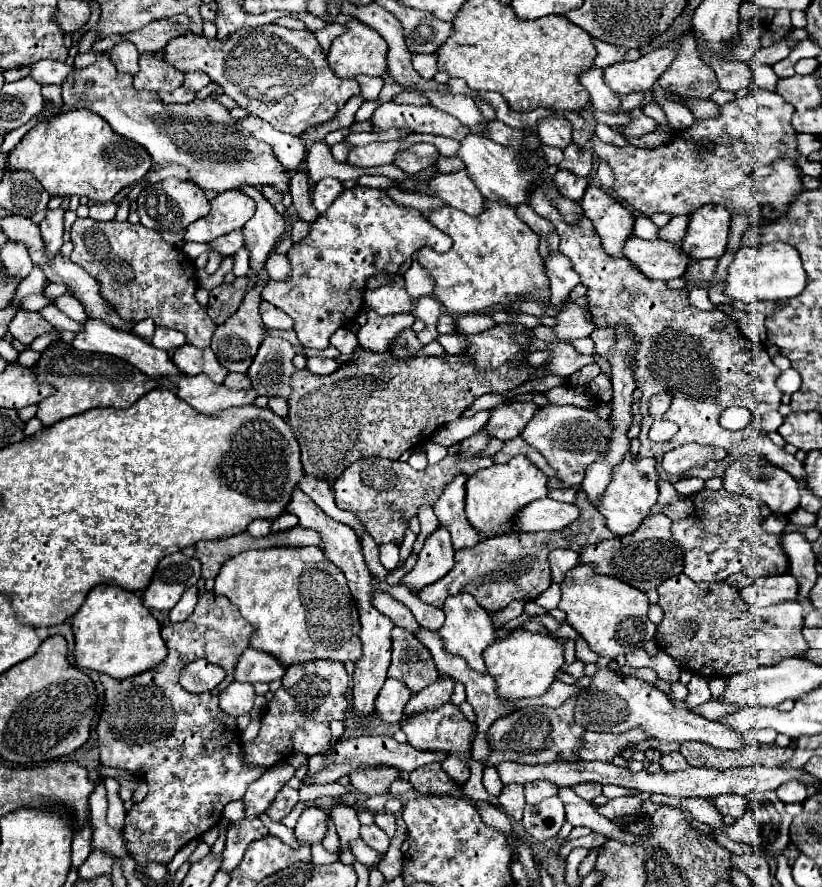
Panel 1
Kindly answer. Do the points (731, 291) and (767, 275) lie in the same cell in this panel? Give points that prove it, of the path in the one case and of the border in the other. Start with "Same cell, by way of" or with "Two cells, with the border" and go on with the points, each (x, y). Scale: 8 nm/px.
Same cell, by way of (746, 274)

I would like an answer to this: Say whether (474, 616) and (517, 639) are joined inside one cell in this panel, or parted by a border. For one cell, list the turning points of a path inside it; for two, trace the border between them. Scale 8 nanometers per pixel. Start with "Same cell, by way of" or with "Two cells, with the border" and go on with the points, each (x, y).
Two cells, with the border (487, 673), (487, 668), (483, 659), (483, 653), (484, 650), (488, 648), (488, 646), (491, 646), (495, 642), (496, 639)

